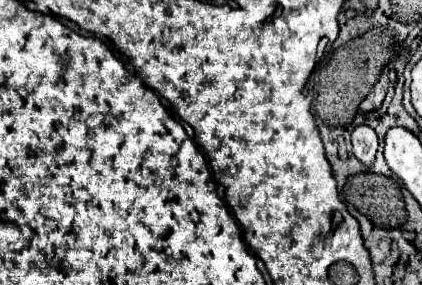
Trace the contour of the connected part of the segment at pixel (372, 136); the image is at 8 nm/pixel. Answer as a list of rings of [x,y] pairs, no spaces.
[[[357,126],[351,132],[351,142],[353,142],[353,154],[357,156],[357,160],[361,160],[363,164],[371,166],[375,160],[375,152],[377,152],[377,134],[373,128],[369,126]]]

